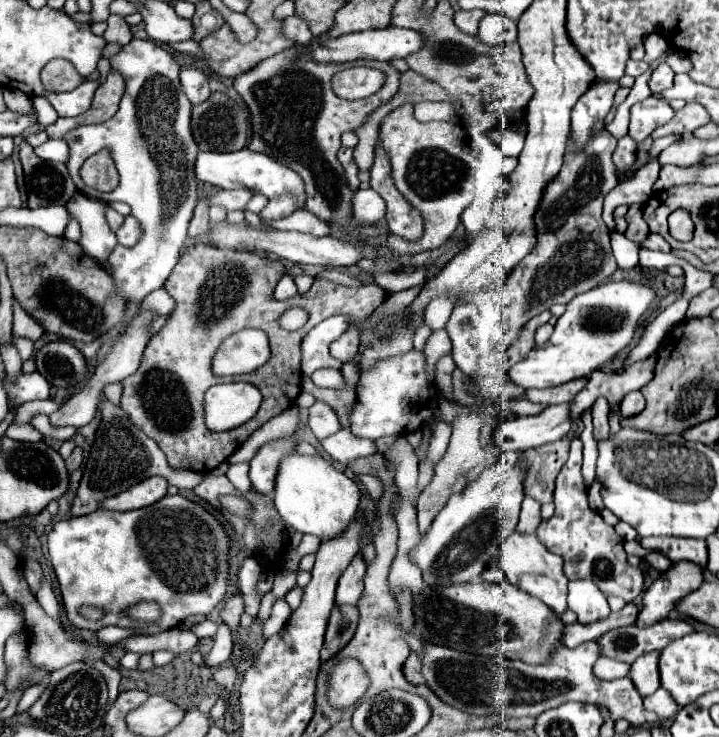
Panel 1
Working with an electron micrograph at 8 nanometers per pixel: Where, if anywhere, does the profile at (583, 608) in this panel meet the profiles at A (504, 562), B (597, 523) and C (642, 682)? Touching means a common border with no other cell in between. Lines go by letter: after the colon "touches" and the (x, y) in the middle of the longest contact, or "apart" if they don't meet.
A: touches (567, 595)
B: touches (593, 583)
C: apart

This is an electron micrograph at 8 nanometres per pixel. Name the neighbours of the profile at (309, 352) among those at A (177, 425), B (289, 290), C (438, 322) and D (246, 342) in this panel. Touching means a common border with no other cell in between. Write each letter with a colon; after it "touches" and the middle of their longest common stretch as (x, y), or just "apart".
A: touches (311, 328)
B: apart
C: apart
D: apart

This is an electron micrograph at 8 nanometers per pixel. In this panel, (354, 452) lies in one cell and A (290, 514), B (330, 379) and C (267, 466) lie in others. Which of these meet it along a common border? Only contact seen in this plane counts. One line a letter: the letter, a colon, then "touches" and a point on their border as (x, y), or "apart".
A: touches (330, 459)
B: apart
C: apart

